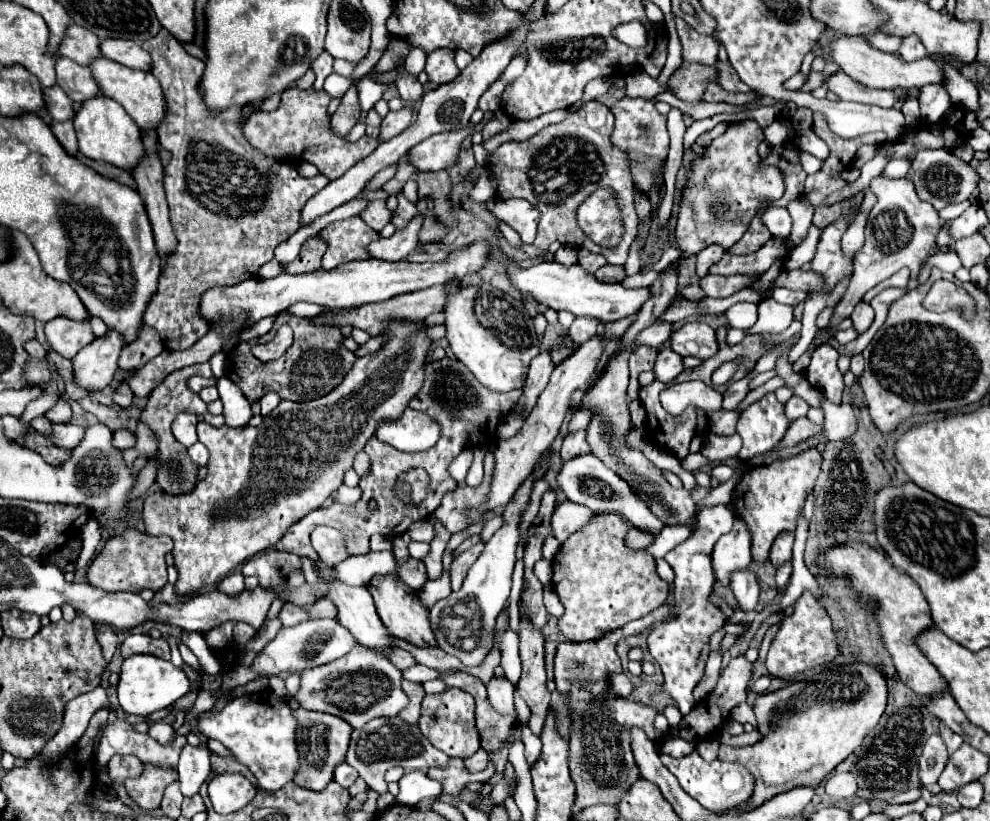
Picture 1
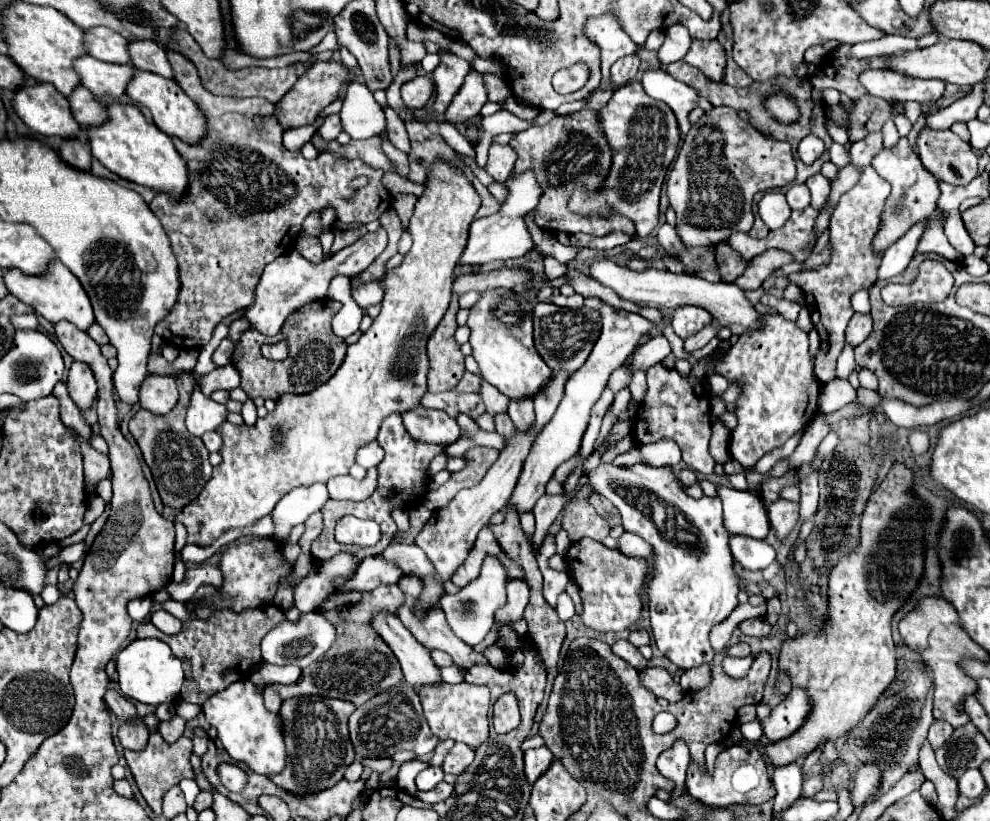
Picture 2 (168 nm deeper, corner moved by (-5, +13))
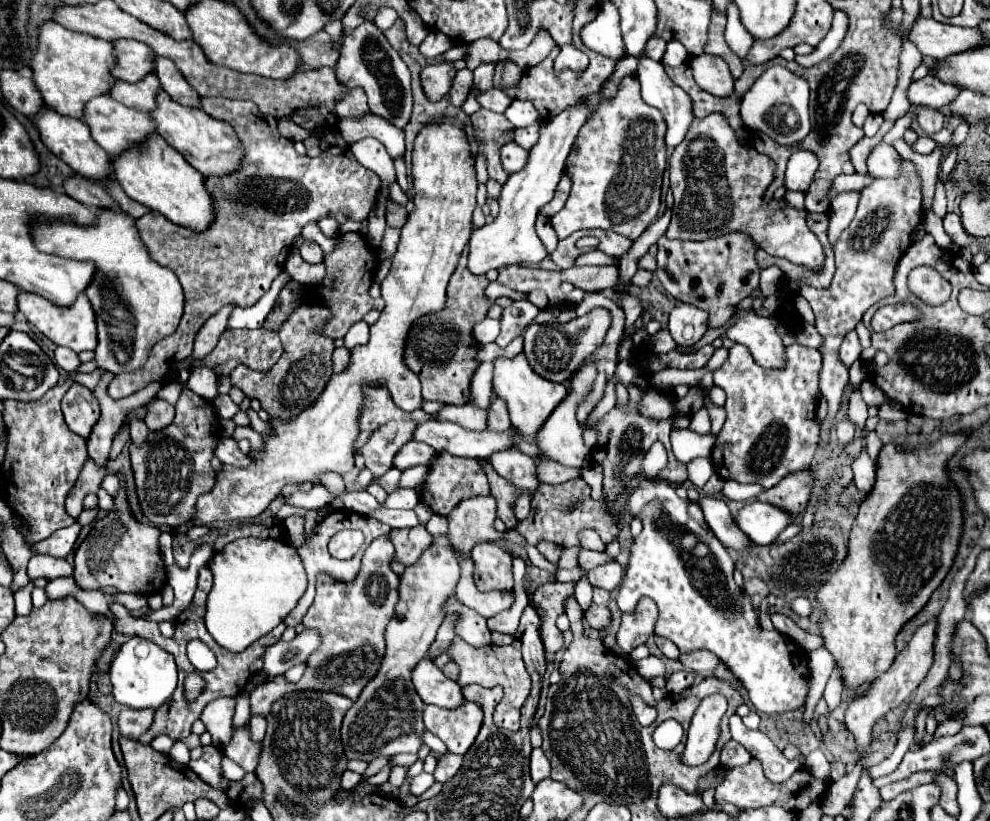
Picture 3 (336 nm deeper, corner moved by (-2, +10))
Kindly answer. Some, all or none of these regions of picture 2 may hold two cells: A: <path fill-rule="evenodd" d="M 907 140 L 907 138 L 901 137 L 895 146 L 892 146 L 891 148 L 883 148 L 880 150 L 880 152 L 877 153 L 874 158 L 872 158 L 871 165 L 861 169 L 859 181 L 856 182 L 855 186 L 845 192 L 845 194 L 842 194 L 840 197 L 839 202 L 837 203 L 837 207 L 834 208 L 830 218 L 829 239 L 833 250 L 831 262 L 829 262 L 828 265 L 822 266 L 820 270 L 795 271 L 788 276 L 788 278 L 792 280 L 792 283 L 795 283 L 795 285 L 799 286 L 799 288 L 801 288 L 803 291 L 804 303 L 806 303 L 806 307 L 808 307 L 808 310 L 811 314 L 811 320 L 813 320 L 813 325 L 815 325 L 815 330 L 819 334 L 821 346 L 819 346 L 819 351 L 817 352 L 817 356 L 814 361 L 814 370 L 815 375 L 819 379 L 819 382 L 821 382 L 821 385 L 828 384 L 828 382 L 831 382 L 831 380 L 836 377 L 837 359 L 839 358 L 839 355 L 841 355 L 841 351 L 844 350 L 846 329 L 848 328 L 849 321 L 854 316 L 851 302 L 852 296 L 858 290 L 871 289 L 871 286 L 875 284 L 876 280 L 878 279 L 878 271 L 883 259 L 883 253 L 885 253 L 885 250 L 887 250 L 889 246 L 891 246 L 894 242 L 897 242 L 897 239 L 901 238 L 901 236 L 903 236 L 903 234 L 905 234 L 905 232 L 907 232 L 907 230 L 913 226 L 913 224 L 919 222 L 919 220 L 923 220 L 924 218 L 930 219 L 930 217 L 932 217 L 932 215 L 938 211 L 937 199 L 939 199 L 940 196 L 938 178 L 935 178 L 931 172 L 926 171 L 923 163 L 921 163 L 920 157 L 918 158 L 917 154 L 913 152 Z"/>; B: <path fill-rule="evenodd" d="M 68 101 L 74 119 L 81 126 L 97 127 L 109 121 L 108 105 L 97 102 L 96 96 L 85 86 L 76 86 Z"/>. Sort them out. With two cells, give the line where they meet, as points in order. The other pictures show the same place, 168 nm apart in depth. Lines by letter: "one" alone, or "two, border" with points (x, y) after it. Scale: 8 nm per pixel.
A: two, border (870, 166), (891, 188), (885, 200), (880, 225), (872, 241), (872, 248), (882, 254)
B: one

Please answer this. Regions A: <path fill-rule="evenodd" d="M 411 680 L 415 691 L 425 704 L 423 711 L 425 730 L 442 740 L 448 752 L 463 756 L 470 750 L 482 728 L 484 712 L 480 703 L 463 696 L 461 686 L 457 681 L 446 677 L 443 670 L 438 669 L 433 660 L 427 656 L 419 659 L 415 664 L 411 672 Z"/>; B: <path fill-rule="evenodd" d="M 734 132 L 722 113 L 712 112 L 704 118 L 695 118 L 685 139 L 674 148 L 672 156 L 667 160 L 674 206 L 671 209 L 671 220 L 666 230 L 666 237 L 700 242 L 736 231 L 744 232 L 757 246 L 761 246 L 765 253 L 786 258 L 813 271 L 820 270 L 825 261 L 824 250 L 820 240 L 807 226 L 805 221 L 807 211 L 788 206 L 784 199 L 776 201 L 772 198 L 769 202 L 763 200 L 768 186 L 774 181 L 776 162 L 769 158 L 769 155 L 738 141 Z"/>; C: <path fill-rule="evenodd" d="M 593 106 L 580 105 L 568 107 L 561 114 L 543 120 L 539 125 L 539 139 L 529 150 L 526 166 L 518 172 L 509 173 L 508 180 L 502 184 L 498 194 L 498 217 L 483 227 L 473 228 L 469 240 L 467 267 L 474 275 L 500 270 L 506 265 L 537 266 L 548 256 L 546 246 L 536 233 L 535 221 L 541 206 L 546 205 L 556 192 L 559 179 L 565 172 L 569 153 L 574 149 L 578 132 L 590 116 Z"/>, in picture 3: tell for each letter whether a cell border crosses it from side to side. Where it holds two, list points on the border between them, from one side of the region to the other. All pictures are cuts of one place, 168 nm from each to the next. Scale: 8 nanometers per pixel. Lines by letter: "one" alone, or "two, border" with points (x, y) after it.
A: two, border (466, 697), (456, 706), (452, 707), (439, 706), (434, 703), (425, 705)
B: one
C: one

